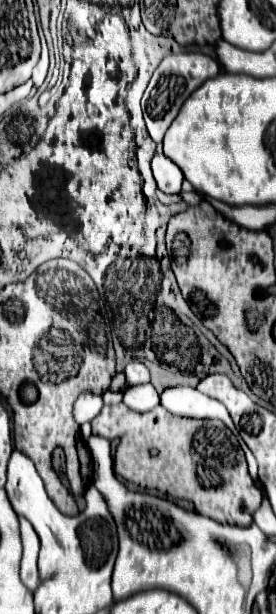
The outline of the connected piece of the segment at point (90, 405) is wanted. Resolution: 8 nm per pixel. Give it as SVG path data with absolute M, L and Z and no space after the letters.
M82 391L74 403L74 421L78 425L90 423L102 411L102 407L104 407L102 395L92 393L92 391Z

